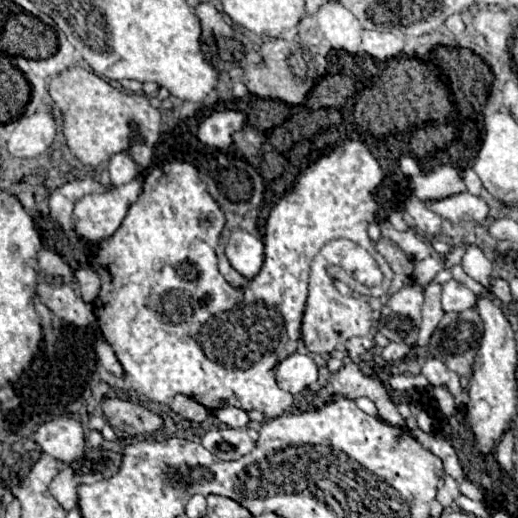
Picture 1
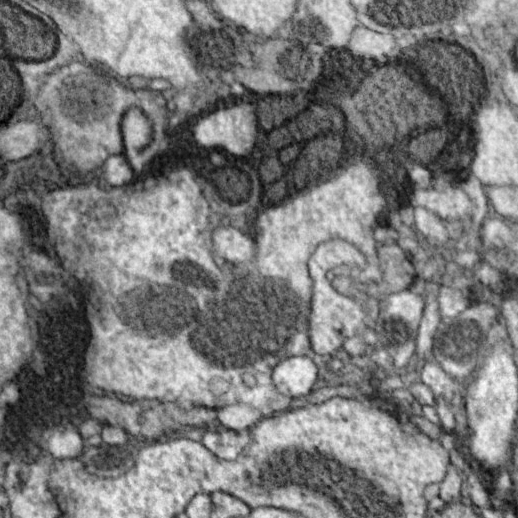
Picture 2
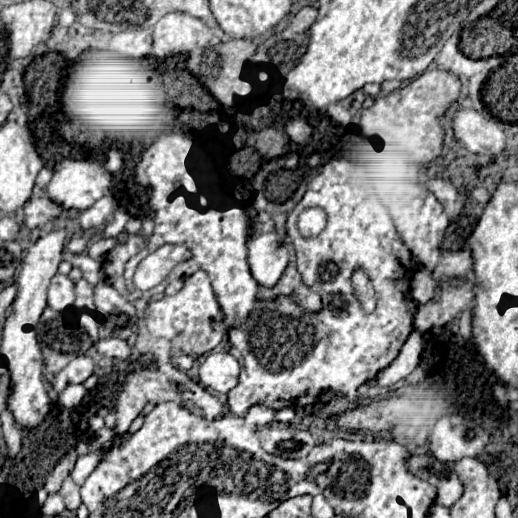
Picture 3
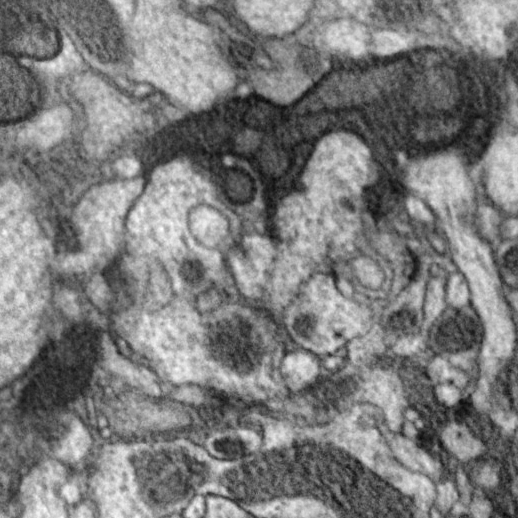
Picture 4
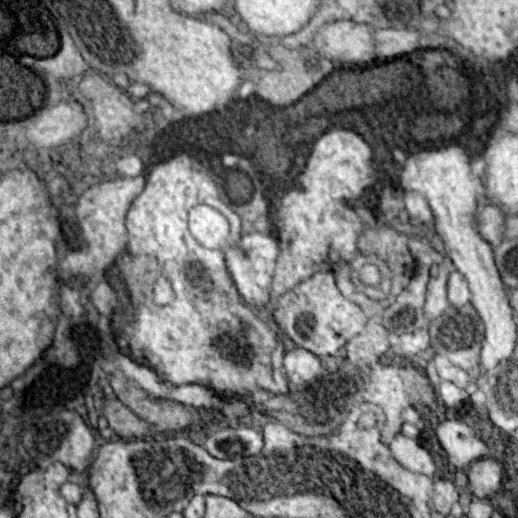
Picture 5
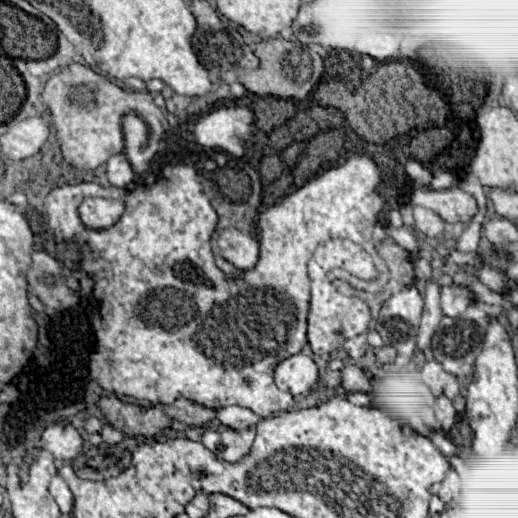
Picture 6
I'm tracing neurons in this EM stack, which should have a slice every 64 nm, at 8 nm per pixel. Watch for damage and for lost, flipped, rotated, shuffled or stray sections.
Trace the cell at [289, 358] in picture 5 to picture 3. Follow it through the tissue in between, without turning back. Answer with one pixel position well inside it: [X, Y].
[218, 373]

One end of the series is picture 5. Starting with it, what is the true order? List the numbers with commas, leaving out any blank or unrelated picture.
5, 4, 3, 1, 6, 2

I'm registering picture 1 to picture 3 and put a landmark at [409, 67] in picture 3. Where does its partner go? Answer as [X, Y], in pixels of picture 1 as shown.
[108, 67]

